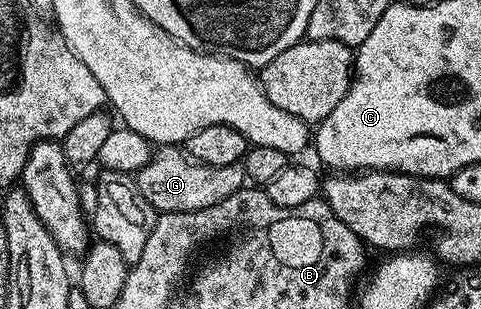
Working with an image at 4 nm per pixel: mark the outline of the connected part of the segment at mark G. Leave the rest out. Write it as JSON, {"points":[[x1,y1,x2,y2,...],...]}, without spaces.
{"points":[[175,145,160,146,151,160,137,172,134,180,141,189,141,197,145,197,145,201,149,201,149,205,153,205,159,213,209,209,209,205,217,205,245,187,245,176,239,163,210,167,195,162,186,150]]}

